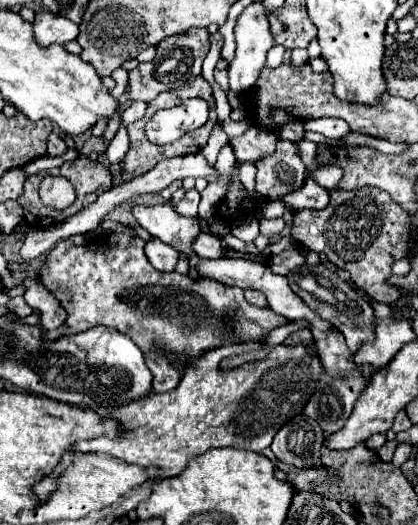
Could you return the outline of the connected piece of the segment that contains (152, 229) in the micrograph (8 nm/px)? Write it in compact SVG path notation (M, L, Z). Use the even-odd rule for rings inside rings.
M170 203L154 207L136 207L132 209L132 213L152 237L162 239L166 245L174 247L182 255L196 257L196 251L192 251L192 239L200 235L198 217L178 215Z

